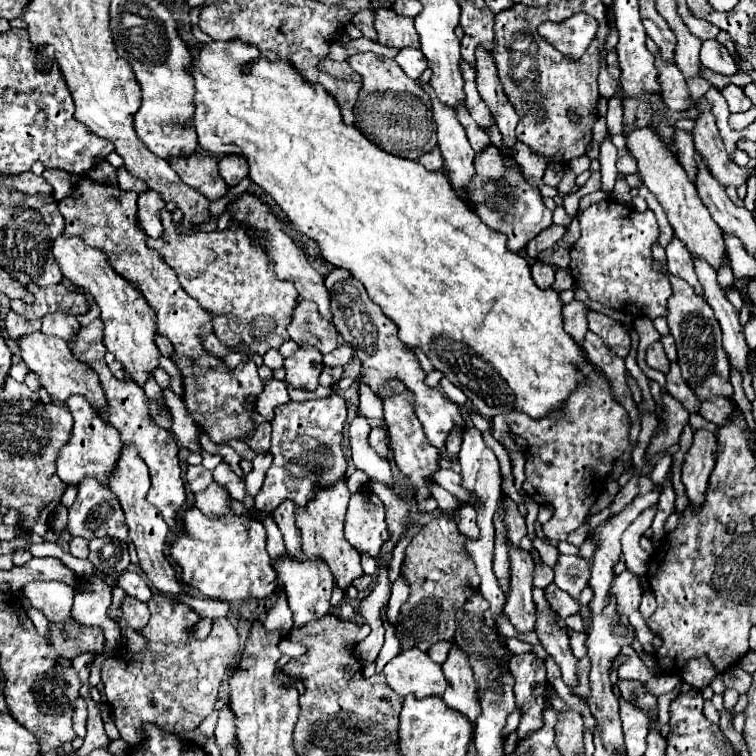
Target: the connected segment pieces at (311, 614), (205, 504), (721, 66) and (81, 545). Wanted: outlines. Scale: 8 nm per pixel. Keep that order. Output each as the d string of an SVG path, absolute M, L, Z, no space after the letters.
M283 558L273 564L279 582L283 584L283 590L287 594L289 608L293 612L293 628L303 628L305 624L323 618L331 610L331 592L333 592L333 576L331 570L325 568L323 562L319 560L305 560L303 564L295 564L291 558Z
M213 482L207 490L197 492L195 494L195 506L205 514L205 516L223 516L229 514L229 506L227 506L229 494L223 486L219 486L217 482Z
M706 40L703 42L699 59L705 68L709 68L713 72L727 76L737 72L737 66L735 66L731 54L717 40Z
M71 538L69 542L69 552L75 556L75 558L87 558L87 540L79 540L79 538Z

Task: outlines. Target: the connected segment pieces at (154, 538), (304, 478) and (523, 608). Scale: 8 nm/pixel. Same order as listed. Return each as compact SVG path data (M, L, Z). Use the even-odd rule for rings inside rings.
M125 446L123 456L119 456L119 468L115 468L115 480L111 480L109 488L111 488L111 492L115 492L121 508L123 508L127 528L129 528L129 538L133 540L133 544L137 548L141 570L147 574L147 578L151 580L151 584L157 592L161 592L165 596L179 596L179 594L183 594L183 588L175 576L175 568L169 564L169 560L165 558L165 552L163 552L169 526L159 516L157 508L147 502L145 496L147 496L149 486L151 486L151 480L147 476L147 466L143 464L143 460L139 460L139 454L135 452L135 448Z
M337 392L321 400L287 402L285 406L275 408L269 448L273 462L259 494L253 498L259 512L275 512L283 500L291 500L295 506L305 506L315 498L317 488L331 488L345 476L347 460L341 450L345 418L347 406Z
M511 548L511 592L505 602L505 616L517 632L535 630L535 604L531 600L533 588L533 558L521 548Z

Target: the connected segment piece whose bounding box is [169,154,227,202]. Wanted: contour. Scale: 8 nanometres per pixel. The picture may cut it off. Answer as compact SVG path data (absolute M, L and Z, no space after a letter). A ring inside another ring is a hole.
M189 156L179 160L169 160L171 168L179 174L179 178L207 196L211 202L223 198L227 194L227 184L217 172L217 160L213 156Z

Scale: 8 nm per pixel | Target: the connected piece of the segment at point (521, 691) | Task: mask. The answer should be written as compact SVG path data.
M535 654L513 656L509 662L511 676L515 678L515 704L521 712L521 722L517 726L517 738L523 740L543 726L545 712L545 664Z

